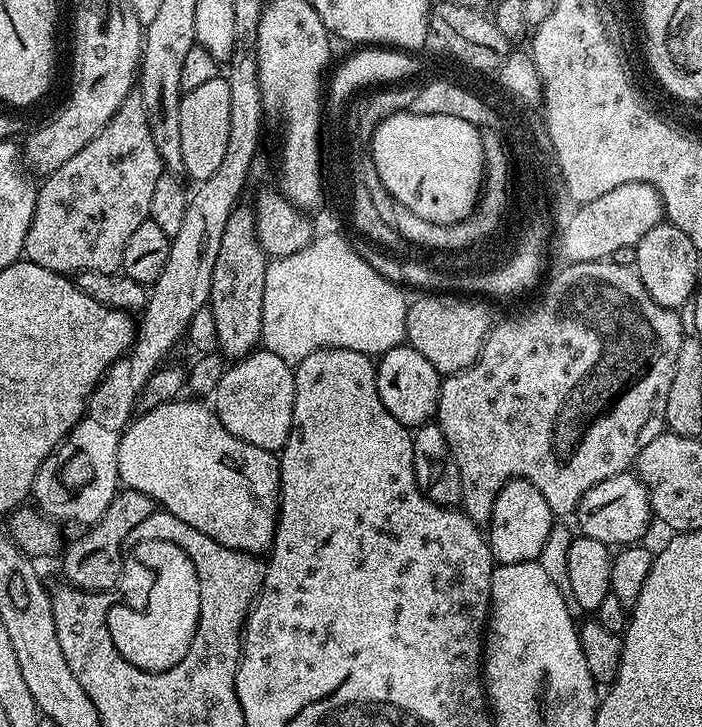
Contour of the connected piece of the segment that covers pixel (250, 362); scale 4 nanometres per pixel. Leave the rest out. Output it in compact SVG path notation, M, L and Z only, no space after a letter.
M253 350L247 356L237 359L233 366L225 367L220 384L214 393L214 411L216 417L234 434L234 438L242 438L242 442L250 442L250 446L258 446L267 452L279 453L288 441L294 418L294 390L296 374L293 365L287 364L278 354L267 350Z

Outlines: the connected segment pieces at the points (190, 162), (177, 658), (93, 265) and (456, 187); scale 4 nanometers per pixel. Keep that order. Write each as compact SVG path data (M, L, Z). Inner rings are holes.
M223 75L202 82L195 90L184 92L180 98L182 126L182 162L186 176L192 182L210 178L226 154L226 138L230 138L230 86Z
M140 544L140 560L152 564L156 576L160 576L156 588L152 588L152 604L148 604L144 616L136 616L136 612L120 612L119 606L113 603L108 611L110 638L114 638L114 646L126 662L144 672L165 672L178 666L190 650L200 613L200 579L194 564L188 564L184 552L172 548L172 544Z
M130 95L124 99L122 106L114 114L114 118L110 118L110 122L90 143L82 146L82 150L78 150L78 154L74 154L74 158L70 158L70 162L66 162L59 170L47 173L45 180L48 181L39 185L36 193L36 205L34 206L34 218L30 222L30 230L26 234L26 242L24 243L23 259L34 262L51 272L61 274L121 271L124 267L122 254L126 254L126 242L130 242L134 230L138 230L138 226L142 226L142 222L146 222L150 218L150 198L154 194L154 185L158 183L160 176L165 175L165 172L162 158L154 146L154 138L150 138L150 125L146 122L146 110L142 106L139 95Z
M397 111L385 117L373 132L370 155L378 170L382 185L395 200L421 218L436 223L458 223L480 203L484 183L484 137L475 124L466 118L450 118L450 114L413 114Z

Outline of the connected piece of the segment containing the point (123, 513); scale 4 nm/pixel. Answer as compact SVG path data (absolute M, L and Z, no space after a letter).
M133 488L117 491L116 497L106 506L106 512L98 523L87 529L85 536L74 541L64 552L64 576L73 588L80 588L84 592L107 593L115 589L120 583L120 574L124 571L122 559L122 545L125 538L154 510L152 499Z

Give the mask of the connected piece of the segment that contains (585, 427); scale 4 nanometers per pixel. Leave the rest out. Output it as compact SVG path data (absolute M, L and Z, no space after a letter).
M587 260L581 264L571 262L563 265L539 289L540 297L529 308L520 308L509 316L504 316L493 323L488 331L486 342L480 351L475 364L466 370L456 372L453 376L445 376L440 382L440 397L436 407L435 419L442 434L446 434L446 442L458 462L458 470L462 474L462 510L475 524L487 525L490 510L494 506L494 498L502 490L507 480L528 480L538 490L542 490L542 498L550 506L553 517L568 518L575 513L578 502L590 486L598 486L606 478L619 472L629 471L635 465L638 454L646 442L654 442L654 438L665 431L664 415L666 414L666 394L670 394L670 382L674 378L674 362L678 362L678 346L682 346L686 329L680 321L681 313L675 308L660 306L650 298L646 286L642 286L640 275L632 268L618 266L604 260Z

